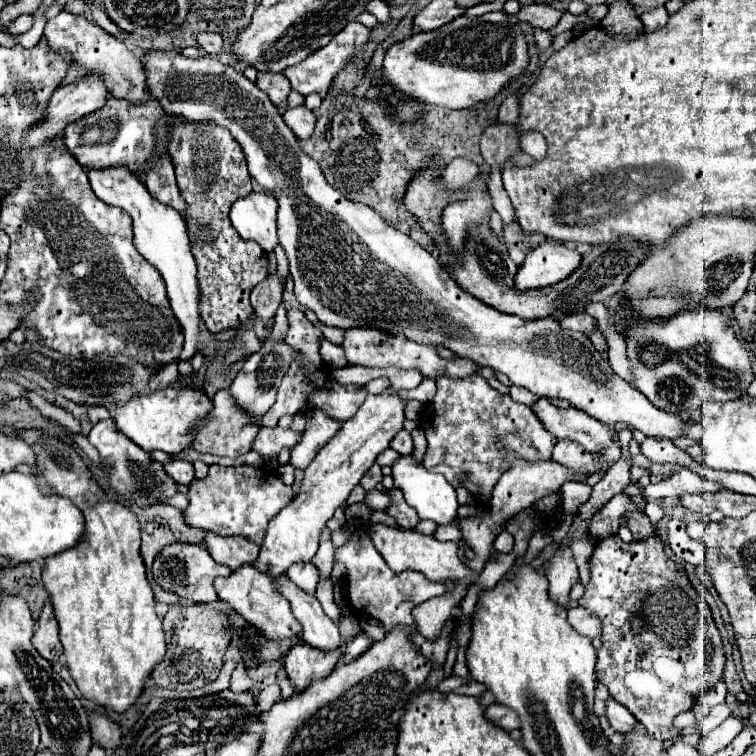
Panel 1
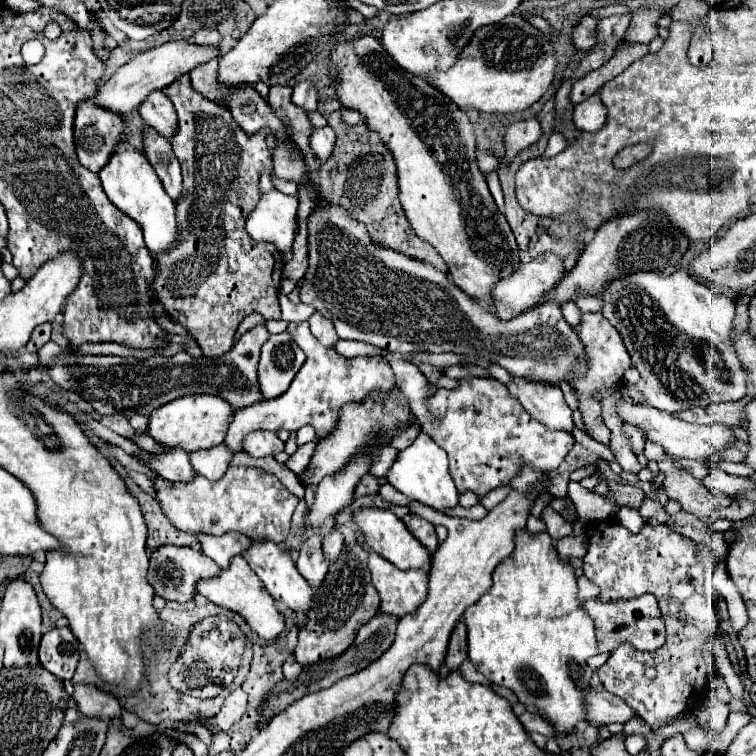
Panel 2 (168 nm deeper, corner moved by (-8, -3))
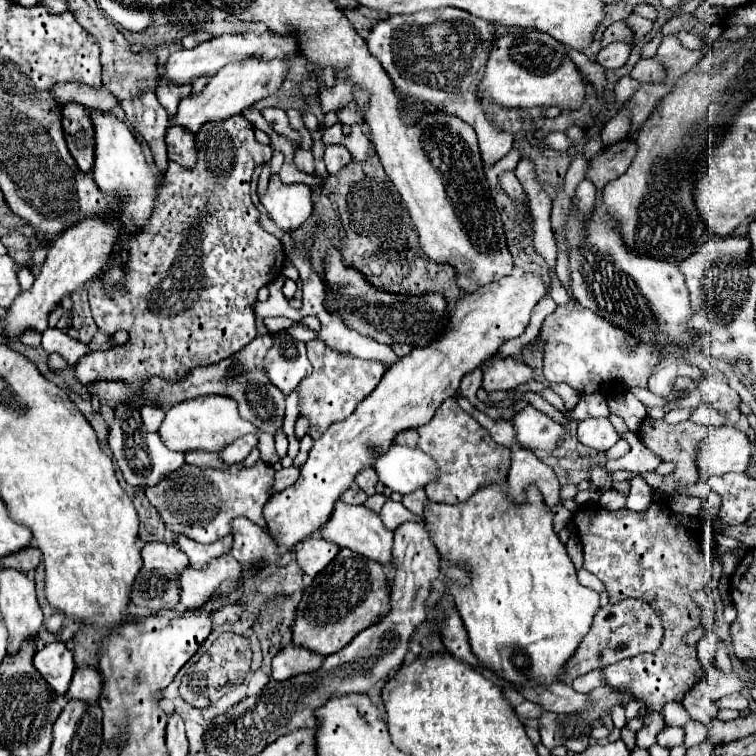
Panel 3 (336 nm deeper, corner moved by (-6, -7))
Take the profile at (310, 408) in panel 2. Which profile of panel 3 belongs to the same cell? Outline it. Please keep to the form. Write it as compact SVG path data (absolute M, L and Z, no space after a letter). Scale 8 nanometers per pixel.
M320 339L306 343L306 347L308 359L312 363L312 373L306 375L298 385L300 415L310 421L310 437L318 439L332 423L338 423L352 415L356 405L376 389L388 367L382 361L366 361L348 353L338 353Z

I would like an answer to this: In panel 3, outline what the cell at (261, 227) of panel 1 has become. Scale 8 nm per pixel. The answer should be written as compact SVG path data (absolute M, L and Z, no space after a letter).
M274 173L268 179L266 193L260 195L260 203L280 229L292 231L312 213L312 189L304 183L286 185L280 181L278 173Z

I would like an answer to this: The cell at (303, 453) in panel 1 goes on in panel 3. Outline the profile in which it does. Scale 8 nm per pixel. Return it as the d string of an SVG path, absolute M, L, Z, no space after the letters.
M288 467L288 469L278 469L274 475L274 483L272 483L272 493L280 493L286 487L290 487L294 481L298 479L298 469L296 467Z

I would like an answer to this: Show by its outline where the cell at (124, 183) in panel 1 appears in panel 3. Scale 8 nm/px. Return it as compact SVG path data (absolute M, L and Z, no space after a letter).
M90 111L90 119L94 123L94 165L92 177L98 183L100 191L108 197L128 197L128 205L122 205L122 213L128 221L134 221L140 229L148 223L152 215L152 205L158 193L156 177L148 163L144 161L140 143L132 135L130 127L116 119L112 113Z

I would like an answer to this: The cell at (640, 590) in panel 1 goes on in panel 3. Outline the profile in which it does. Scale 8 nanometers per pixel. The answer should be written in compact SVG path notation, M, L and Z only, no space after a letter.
M650 503L646 511L634 513L628 509L620 511L608 511L600 505L586 505L584 513L582 509L576 509L574 513L574 525L578 529L580 543L584 547L584 569L594 573L608 591L610 603L634 597L640 601L650 603L654 609L658 609L658 617L664 627L662 645L654 653L642 653L638 657L630 657L624 661L618 661L604 669L606 683L618 689L630 691L636 699L644 699L650 711L662 711L664 703L668 701L682 701L682 697L690 691L692 685L696 685L704 677L702 663L698 661L696 647L686 645L686 633L694 627L700 627L702 609L698 603L692 601L692 591L704 590L710 587L714 580L713 566L715 565L714 539L715 531L712 524L703 524L692 517L684 517L680 513L672 513L664 503Z

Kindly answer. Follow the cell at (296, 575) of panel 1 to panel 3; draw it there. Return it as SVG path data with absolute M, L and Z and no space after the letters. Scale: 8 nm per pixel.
M308 537L302 541L302 547L296 551L296 559L298 559L298 565L302 567L302 571L314 577L336 557L338 551L340 551L340 547L334 543Z

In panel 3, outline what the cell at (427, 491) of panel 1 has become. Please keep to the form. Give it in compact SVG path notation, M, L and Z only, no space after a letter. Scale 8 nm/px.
M392 443L382 455L378 455L372 467L390 491L402 495L426 487L426 483L436 477L434 461L424 451L398 443Z

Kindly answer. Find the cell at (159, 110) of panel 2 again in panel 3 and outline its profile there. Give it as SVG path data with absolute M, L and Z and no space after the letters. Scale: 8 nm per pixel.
M168 125L166 147L168 147L168 159L170 161L176 161L178 165L182 165L186 169L196 167L194 135L190 135L188 131L182 131L182 127Z

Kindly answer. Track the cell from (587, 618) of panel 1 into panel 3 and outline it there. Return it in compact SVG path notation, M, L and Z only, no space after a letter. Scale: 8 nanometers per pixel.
M626 599L622 603L608 603L606 607L600 607L600 611L594 615L594 623L592 623L588 635L582 639L582 643L578 645L574 655L564 665L562 679L566 683L570 683L576 677L586 675L594 669L604 669L622 659L654 651L654 649L658 649L660 641L662 641L662 623L646 601Z

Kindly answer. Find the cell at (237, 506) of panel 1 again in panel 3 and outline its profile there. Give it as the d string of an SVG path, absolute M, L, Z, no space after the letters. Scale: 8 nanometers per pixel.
M258 461L252 467L234 463L224 465L222 469L198 469L184 463L178 471L162 479L162 483L146 487L144 493L148 501L158 509L166 529L186 535L198 543L214 543L214 539L222 539L222 535L230 533L230 523L236 517L248 517L252 523L266 529L262 507L270 499L272 481L274 469L264 461Z

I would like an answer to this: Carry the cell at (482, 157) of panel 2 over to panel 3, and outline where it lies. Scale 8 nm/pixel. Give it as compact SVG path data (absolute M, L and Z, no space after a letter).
M548 133L544 143L550 147L550 149L568 149L572 143L570 139L566 137L566 133Z

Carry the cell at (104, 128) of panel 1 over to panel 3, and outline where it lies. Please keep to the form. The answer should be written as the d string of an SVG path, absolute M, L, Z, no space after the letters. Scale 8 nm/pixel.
M78 103L62 105L60 113L68 151L72 153L80 171L90 173L94 165L94 125L90 123L90 113Z

